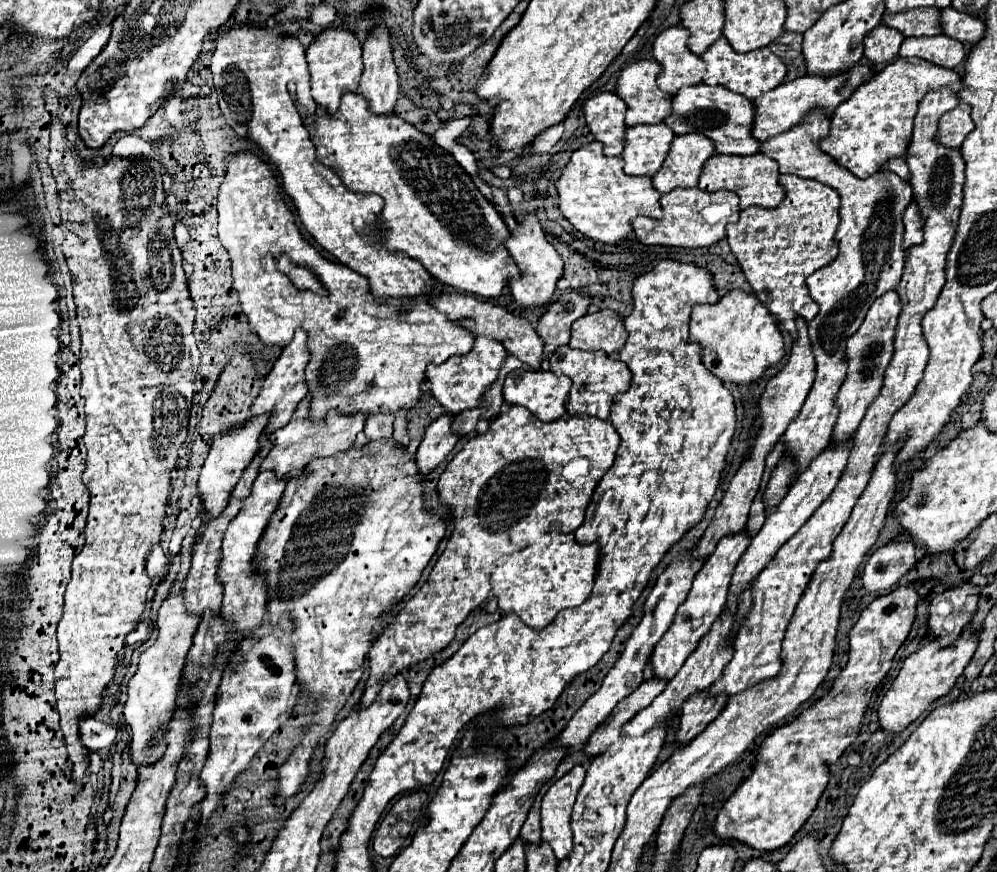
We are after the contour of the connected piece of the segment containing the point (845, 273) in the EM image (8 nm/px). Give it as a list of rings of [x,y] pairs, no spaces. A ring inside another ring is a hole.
[[[812,111],[804,123],[796,123],[792,131],[776,135],[760,145],[760,151],[772,157],[780,165],[780,173],[814,179],[836,189],[840,195],[840,227],[836,241],[840,253],[834,263],[818,269],[806,279],[812,299],[820,305],[820,313],[808,323],[810,343],[816,357],[816,381],[806,397],[796,419],[788,425],[786,453],[796,457],[800,473],[812,463],[812,459],[830,445],[832,427],[836,425],[836,395],[844,381],[848,365],[844,363],[844,347],[850,335],[860,329],[868,307],[886,291],[892,291],[904,269],[902,249],[902,213],[912,199],[912,187],[890,171],[874,173],[870,179],[858,179],[844,167],[838,167],[834,159],[820,151],[820,141],[828,135],[830,117],[824,111]]]

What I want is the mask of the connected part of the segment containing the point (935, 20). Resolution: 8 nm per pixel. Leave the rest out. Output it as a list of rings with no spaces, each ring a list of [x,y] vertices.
[[[934,7],[912,9],[912,11],[904,11],[900,15],[888,15],[888,11],[884,11],[882,23],[892,29],[898,29],[906,37],[924,37],[924,35],[940,35],[942,33],[940,11]]]

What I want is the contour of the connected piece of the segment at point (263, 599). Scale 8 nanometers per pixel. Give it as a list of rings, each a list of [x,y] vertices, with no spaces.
[[[272,471],[258,473],[244,509],[230,523],[222,541],[222,563],[218,567],[218,577],[224,583],[222,617],[226,619],[226,623],[232,625],[236,623],[240,637],[244,637],[250,629],[254,629],[266,613],[268,591],[264,591],[264,579],[256,579],[256,575],[252,575],[252,559],[256,555],[256,543],[260,543],[260,535],[264,535],[264,527],[268,527],[268,519],[272,519],[272,515],[276,513],[284,489],[286,481],[276,479],[276,473]]]

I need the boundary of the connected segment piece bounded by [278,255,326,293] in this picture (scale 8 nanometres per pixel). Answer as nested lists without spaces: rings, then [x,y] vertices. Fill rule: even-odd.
[[[282,255],[282,257],[280,257],[278,267],[280,267],[280,271],[282,271],[282,273],[286,273],[286,275],[290,277],[290,281],[292,281],[298,289],[314,291],[314,293],[326,293],[324,285],[320,283],[318,275],[314,275],[314,271],[310,271],[308,267],[302,267],[302,265],[292,263],[286,255]]]

